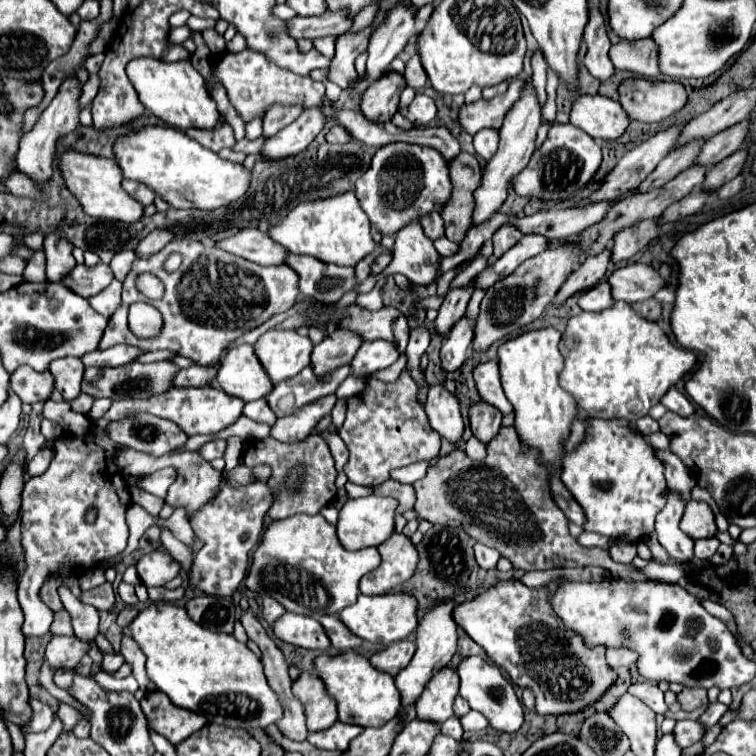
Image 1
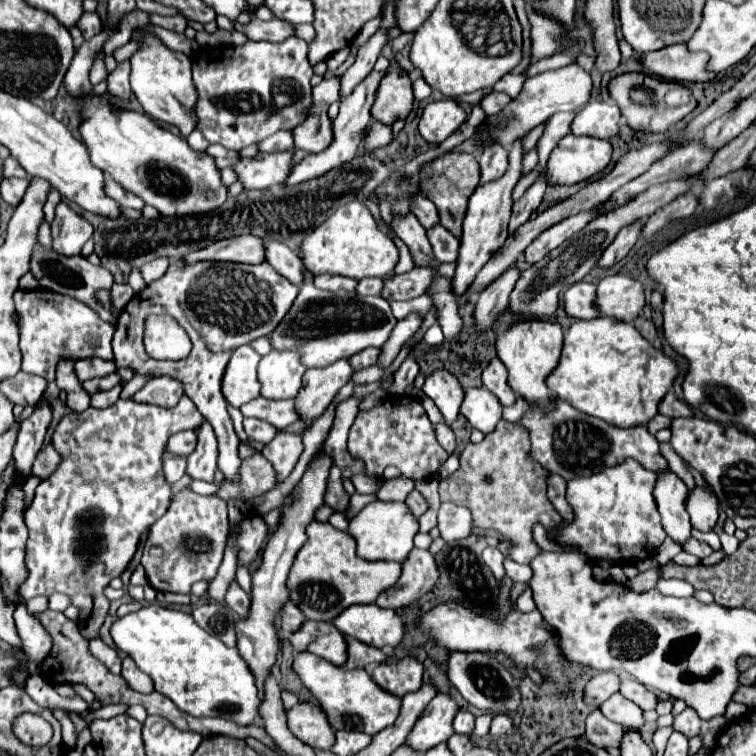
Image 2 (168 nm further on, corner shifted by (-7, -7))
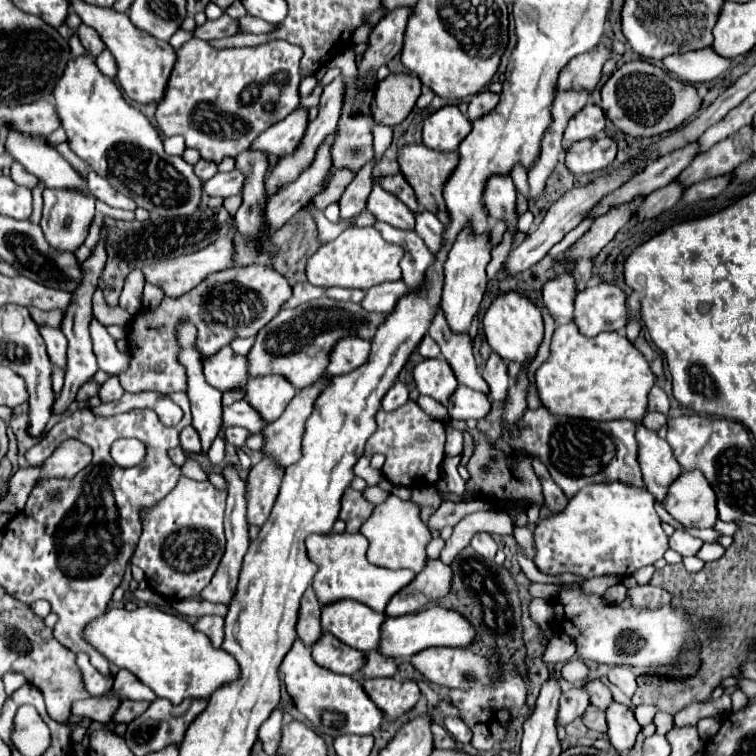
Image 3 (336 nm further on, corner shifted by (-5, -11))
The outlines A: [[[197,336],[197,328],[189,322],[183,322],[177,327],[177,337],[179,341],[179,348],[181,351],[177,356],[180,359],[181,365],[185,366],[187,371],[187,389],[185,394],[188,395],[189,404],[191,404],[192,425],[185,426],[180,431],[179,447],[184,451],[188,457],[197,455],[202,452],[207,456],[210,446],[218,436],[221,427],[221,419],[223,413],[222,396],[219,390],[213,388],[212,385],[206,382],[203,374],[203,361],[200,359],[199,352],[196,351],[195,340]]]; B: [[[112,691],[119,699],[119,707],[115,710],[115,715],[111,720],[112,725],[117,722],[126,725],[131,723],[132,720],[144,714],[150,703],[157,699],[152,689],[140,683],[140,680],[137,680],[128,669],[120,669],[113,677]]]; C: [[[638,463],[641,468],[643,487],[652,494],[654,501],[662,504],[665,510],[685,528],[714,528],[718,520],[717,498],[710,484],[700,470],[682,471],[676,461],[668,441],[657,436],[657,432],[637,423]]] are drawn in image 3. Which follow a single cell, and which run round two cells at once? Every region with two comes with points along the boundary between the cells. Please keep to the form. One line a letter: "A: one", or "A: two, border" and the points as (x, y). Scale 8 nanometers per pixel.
A: two, border (192, 425), (198, 434), (201, 450)
B: two, border (118, 698), (120, 696), (122, 698), (144, 700), (149, 703)
C: two, border (681, 470), (679, 475), (670, 484), (663, 505)

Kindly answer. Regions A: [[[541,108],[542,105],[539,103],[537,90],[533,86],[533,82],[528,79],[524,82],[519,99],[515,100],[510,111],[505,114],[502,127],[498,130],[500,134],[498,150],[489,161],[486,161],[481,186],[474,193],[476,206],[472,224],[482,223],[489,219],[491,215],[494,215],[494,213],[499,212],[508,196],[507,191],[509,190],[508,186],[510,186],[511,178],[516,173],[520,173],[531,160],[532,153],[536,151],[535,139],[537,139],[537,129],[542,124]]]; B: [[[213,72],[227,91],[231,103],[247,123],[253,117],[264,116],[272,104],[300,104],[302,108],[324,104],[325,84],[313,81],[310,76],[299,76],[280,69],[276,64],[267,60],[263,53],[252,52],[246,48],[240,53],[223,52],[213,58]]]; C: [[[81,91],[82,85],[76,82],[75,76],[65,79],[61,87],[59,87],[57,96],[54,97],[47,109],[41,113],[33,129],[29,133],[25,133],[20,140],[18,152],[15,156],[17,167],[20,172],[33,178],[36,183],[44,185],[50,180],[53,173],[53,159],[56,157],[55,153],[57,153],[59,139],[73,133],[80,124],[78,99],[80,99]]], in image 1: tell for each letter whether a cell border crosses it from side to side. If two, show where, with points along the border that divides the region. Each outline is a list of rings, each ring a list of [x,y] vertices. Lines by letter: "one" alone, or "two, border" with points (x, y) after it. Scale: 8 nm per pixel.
A: one
B: one
C: one

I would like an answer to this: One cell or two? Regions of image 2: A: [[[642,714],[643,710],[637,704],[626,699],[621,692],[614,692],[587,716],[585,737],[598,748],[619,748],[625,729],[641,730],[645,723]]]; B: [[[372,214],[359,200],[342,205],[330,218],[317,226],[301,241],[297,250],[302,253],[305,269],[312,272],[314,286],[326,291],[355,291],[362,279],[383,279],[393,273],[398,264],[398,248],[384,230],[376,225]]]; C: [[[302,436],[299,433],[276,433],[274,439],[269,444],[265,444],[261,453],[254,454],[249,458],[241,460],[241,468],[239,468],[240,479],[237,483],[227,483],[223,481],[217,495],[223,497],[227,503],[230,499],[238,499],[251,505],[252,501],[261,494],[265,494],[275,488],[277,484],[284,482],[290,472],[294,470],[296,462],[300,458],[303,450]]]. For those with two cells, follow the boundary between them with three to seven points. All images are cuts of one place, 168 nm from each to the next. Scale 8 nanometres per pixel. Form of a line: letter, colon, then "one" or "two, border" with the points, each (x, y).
A: two, border (599, 707), (607, 717), (625, 728)
B: two, border (314, 275), (328, 272), (346, 275), (357, 281)
C: two, border (261, 452), (261, 455), (272, 466), (277, 483)

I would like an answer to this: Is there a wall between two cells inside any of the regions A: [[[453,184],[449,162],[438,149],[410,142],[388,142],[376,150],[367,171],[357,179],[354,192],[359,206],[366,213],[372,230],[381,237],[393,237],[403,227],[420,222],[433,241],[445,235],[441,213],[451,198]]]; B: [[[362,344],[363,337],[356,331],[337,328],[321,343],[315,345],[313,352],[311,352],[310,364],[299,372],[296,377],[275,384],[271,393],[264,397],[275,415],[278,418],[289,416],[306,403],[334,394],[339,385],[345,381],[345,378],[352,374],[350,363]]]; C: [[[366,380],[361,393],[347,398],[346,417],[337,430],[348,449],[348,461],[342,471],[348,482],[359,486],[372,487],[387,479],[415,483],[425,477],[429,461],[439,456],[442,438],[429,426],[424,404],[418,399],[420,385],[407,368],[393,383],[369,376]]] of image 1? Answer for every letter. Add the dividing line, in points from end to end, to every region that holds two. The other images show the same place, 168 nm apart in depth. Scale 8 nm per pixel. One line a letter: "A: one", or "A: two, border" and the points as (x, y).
A: two, border (440, 214), (433, 211), (424, 216), (421, 221)
B: two, border (309, 364), (318, 376), (341, 364), (349, 364)
C: two, border (428, 462), (424, 459), (416, 460), (396, 468), (389, 474), (390, 478)

